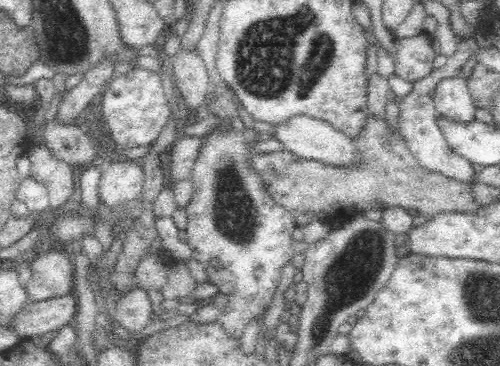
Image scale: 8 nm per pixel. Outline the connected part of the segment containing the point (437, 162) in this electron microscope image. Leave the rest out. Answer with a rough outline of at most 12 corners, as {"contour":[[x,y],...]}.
{"contour":[[474,36],[459,39],[446,65],[397,100],[398,129],[424,169],[478,184],[478,171],[441,129],[432,87],[463,77],[476,55]]}

